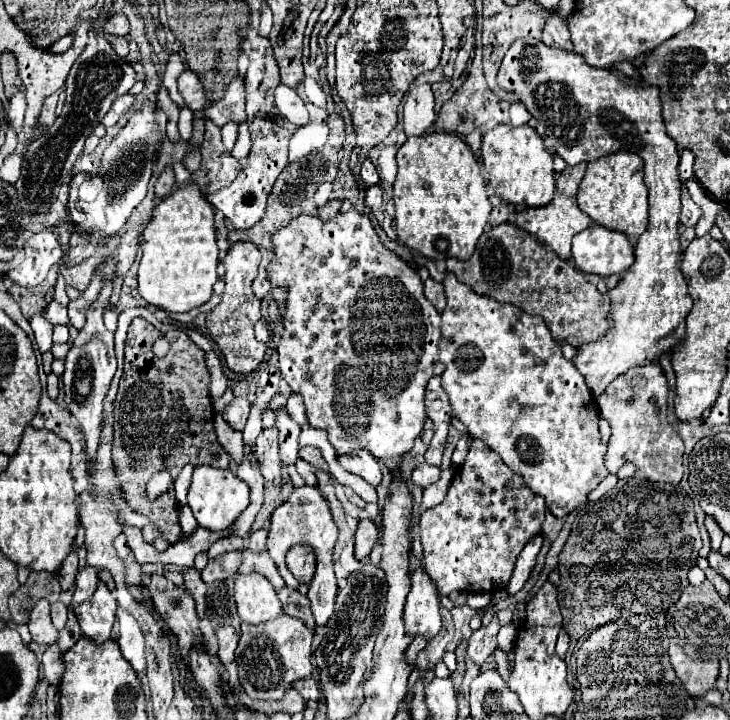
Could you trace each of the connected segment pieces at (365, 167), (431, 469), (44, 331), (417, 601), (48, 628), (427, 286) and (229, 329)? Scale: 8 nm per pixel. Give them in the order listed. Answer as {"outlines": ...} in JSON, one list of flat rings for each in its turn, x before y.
{"outlines":[[[366,159,366,161,362,163,362,169,360,169,360,177,362,177,362,181,364,181,368,187,380,181,380,177,378,177,378,171,376,171,376,167,372,165,372,161,370,161,370,159]],[[422,463,420,467,414,469,414,473,412,473,412,483,414,483,414,485,420,485,420,487,428,487,430,483,438,481,440,475,440,467,436,467,436,465,428,465,428,463]],[[36,313,32,319,30,319,30,327,34,331,34,337,36,337,36,343,38,343,38,349,42,353,50,351,54,341,52,341,52,325,42,317,42,313]],[[416,569,412,573,412,587,404,605,404,621,410,637,424,635,428,639,436,637,440,623,440,593,426,569]],[[40,599,36,607,30,613,28,629,32,633,34,643,40,645,52,645,58,641,58,629,54,629,52,619,50,619,50,603,46,599]],[[428,279,424,283,424,293,426,293,426,299,436,307,438,313,442,313,442,309,446,307,446,297,444,297,444,287,442,283,434,281,434,279]],[[234,243,228,251,228,255,222,261,226,275,224,275,224,293,222,301,206,315,206,327,210,339,218,345,220,353,224,355,224,363,240,375,250,375,258,369,258,365,264,359,266,345,258,343,254,337,254,323,262,317,260,313,260,299,252,293,252,281,258,275,260,265,260,251,254,243]]]}

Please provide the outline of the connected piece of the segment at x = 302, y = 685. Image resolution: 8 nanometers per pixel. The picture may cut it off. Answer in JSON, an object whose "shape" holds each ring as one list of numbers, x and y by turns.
{"shape":[[310,675,310,677,304,677,302,681,294,681,294,689,298,693,302,693,302,697,306,701,312,701,312,699,318,699,320,697,320,689,318,689,318,683,316,679]]}

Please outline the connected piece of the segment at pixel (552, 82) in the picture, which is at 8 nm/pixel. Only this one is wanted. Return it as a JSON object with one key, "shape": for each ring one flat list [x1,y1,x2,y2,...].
{"shape":[[516,41,498,71,498,83,506,91,512,91,530,111,530,115,538,121,538,133,550,139,550,145,556,153,568,163,578,165,580,161,590,163,600,159,602,155,610,155,616,151,630,151,642,157,644,161,644,183,648,187,648,201,650,201,650,223,648,229,640,235,634,255,634,265,622,275,618,285,610,289,612,299,612,321,614,329,600,341,592,345,584,345,578,349,574,357,574,365,586,379,586,385,594,399,599,398,606,387,614,381,618,373,628,371,630,367,658,363,660,355,672,349,684,337,684,319,692,309,692,299,688,295,686,279,680,271,682,261,682,247,680,247,680,177,678,177,678,163,680,155,676,151,676,141,668,137,664,121,662,121,662,103,660,93,656,87,652,91,640,91,646,87,642,81,634,81,618,71,612,69,598,69,590,67,580,55,546,47,544,43,538,45,524,45]]}

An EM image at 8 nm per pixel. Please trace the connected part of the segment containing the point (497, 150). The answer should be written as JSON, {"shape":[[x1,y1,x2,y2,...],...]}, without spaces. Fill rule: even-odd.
{"shape":[[496,125,482,137,482,163,488,171,492,189,516,207,542,207,554,197,552,155,546,151,542,137,530,125]]}

